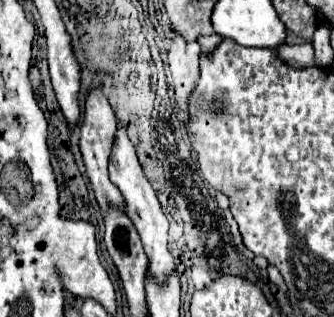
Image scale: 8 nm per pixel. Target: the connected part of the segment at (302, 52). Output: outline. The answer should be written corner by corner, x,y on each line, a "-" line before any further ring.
312,43
283,44
275,49
277,57
281,57
291,67
313,67
315,65
314,49

